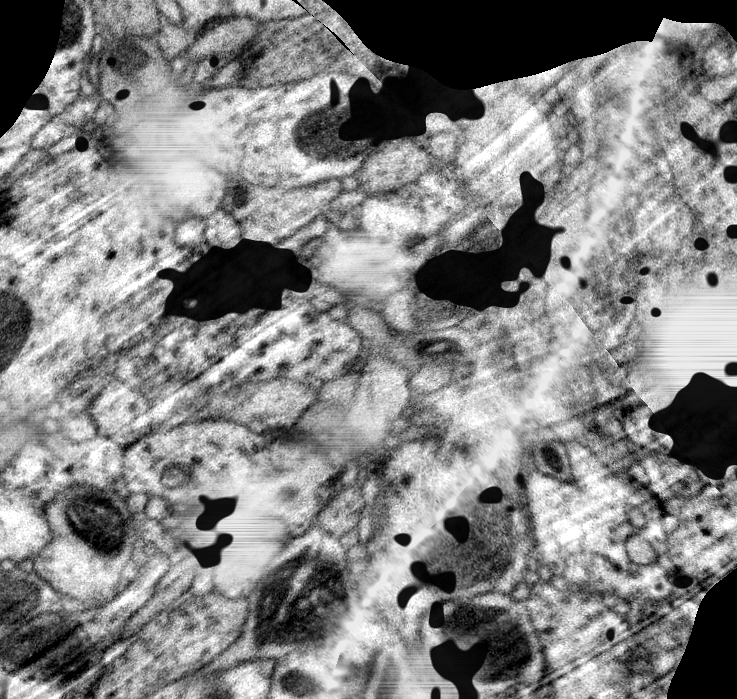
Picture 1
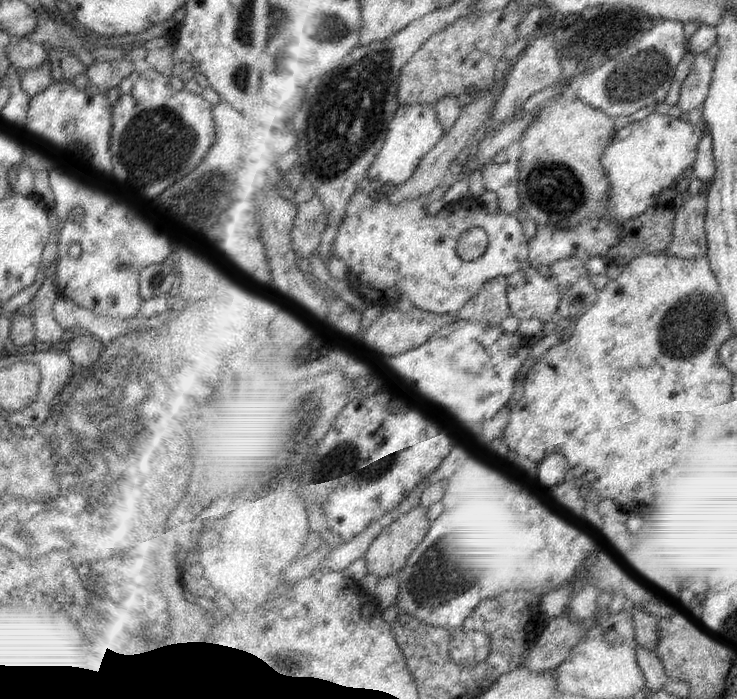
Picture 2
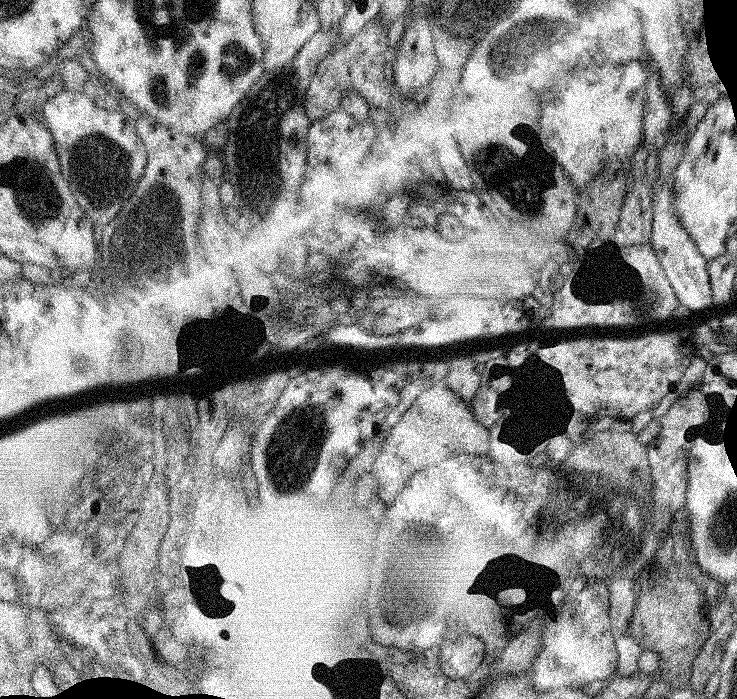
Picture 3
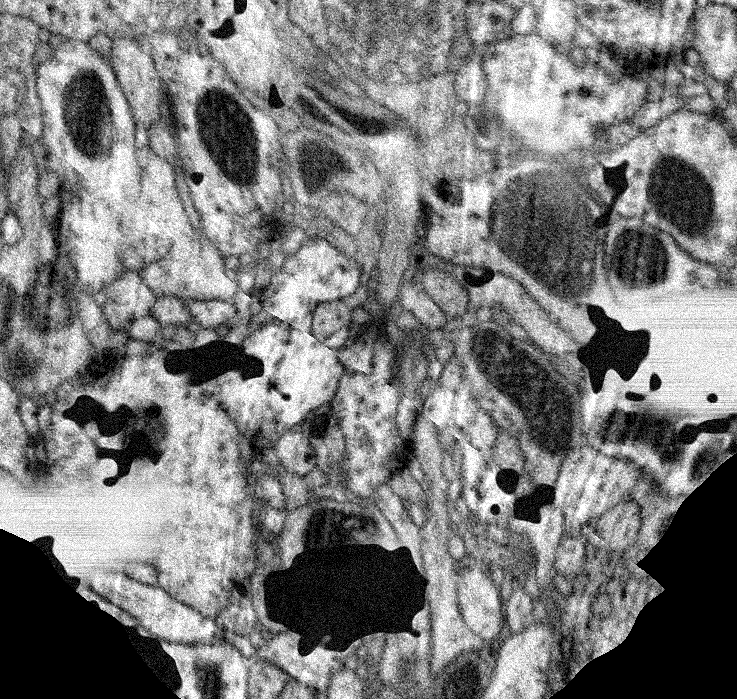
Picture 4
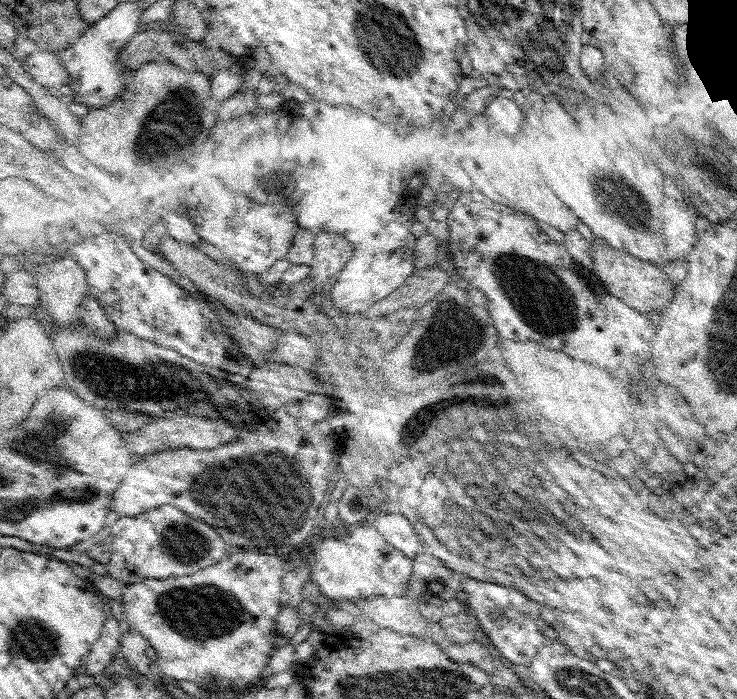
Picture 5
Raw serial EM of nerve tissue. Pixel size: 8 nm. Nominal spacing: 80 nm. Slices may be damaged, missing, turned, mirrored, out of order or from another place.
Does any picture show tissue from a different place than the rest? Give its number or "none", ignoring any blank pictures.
none

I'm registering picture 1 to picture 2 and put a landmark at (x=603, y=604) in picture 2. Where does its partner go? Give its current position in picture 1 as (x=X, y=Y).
(x=196, y=58)

